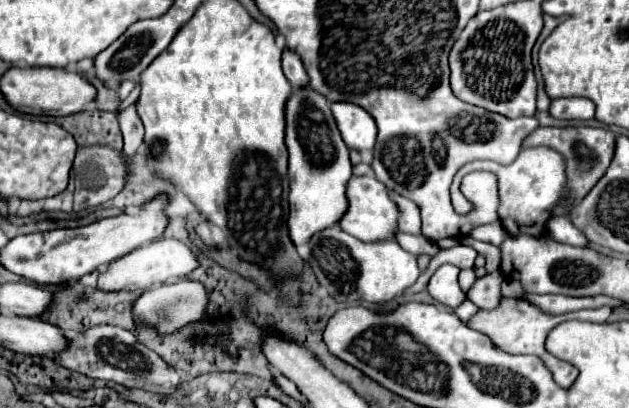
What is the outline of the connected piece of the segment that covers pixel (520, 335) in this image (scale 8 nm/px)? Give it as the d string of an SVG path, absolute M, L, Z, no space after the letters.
M504 298L504 302L500 302L500 306L496 310L480 310L470 322L468 326L472 326L474 330L480 330L484 334L488 334L492 338L492 342L496 346L500 346L504 352L508 354L530 354L530 356L538 356L548 368L550 372L554 374L556 378L556 384L560 386L570 386L576 376L578 376L578 370L572 366L572 364L566 364L566 362L558 362L554 356L546 354L544 350L544 340L548 336L548 332L564 322L564 320L586 320L586 322L606 322L608 316L610 316L612 308L610 306L600 306L600 308L594 308L594 310L578 310L578 312L570 312L570 314L560 314L560 316L550 316L550 314L544 314L540 312L536 306L532 306L528 300L522 300L522 298Z

